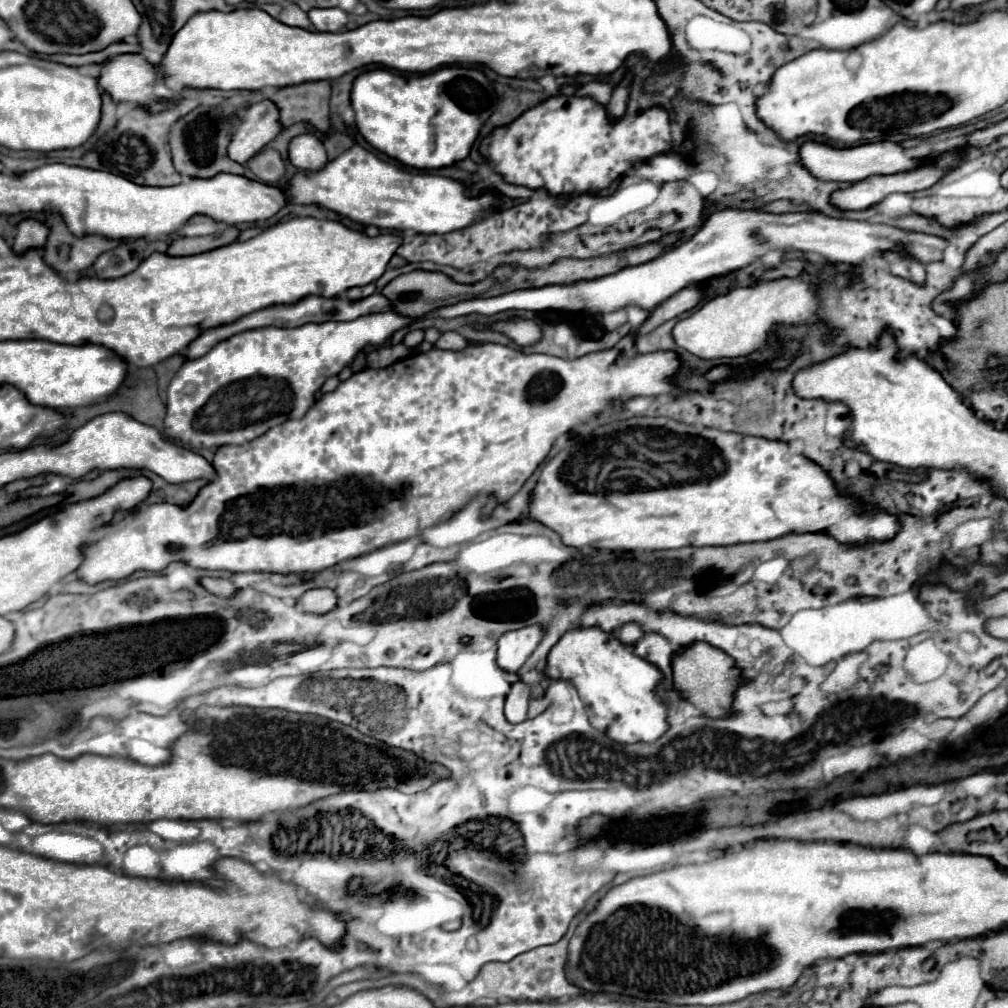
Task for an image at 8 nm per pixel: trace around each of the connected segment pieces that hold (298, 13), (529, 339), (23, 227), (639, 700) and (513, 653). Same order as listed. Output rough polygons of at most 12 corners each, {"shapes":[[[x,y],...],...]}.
{"shapes":[[[290,3],[278,17],[290,27],[312,29],[308,15]],[[522,319],[498,323],[506,333],[520,347],[536,343],[542,329]],[[36,219],[18,225],[12,249],[22,255],[44,247],[48,227]],[[596,627],[548,653],[590,725],[618,743],[668,731],[662,671]],[[530,625],[504,633],[496,649],[498,667],[516,673],[544,631]]]}

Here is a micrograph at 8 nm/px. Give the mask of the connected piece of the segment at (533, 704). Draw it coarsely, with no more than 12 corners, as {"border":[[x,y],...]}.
{"border":[[548,695],[530,701],[528,717],[540,715],[548,707]]}

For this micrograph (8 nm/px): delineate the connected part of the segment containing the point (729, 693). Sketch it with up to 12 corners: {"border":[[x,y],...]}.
{"border":[[694,643],[672,661],[674,685],[708,717],[732,713],[742,669]]}

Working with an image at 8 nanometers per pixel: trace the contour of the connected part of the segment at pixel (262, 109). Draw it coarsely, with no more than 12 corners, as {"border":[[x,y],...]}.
{"border":[[274,101],[244,109],[228,157],[244,165],[282,131]]}

